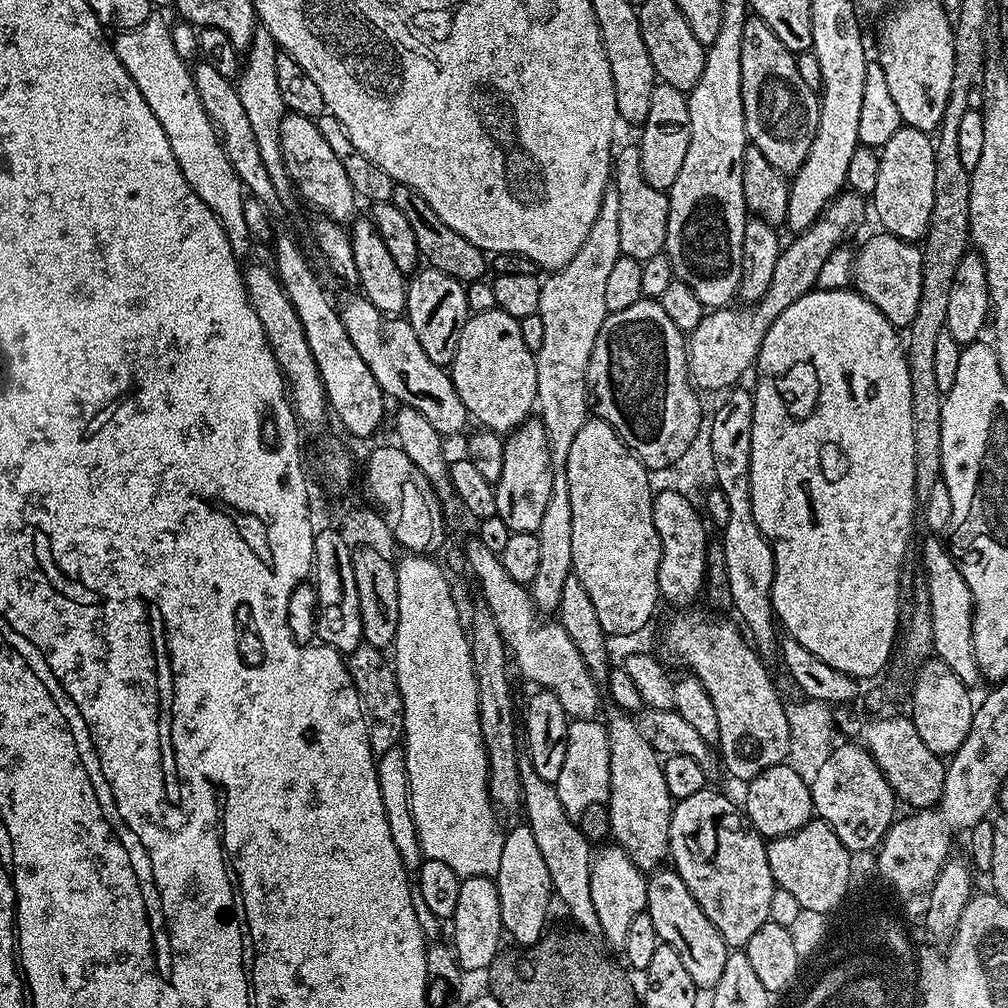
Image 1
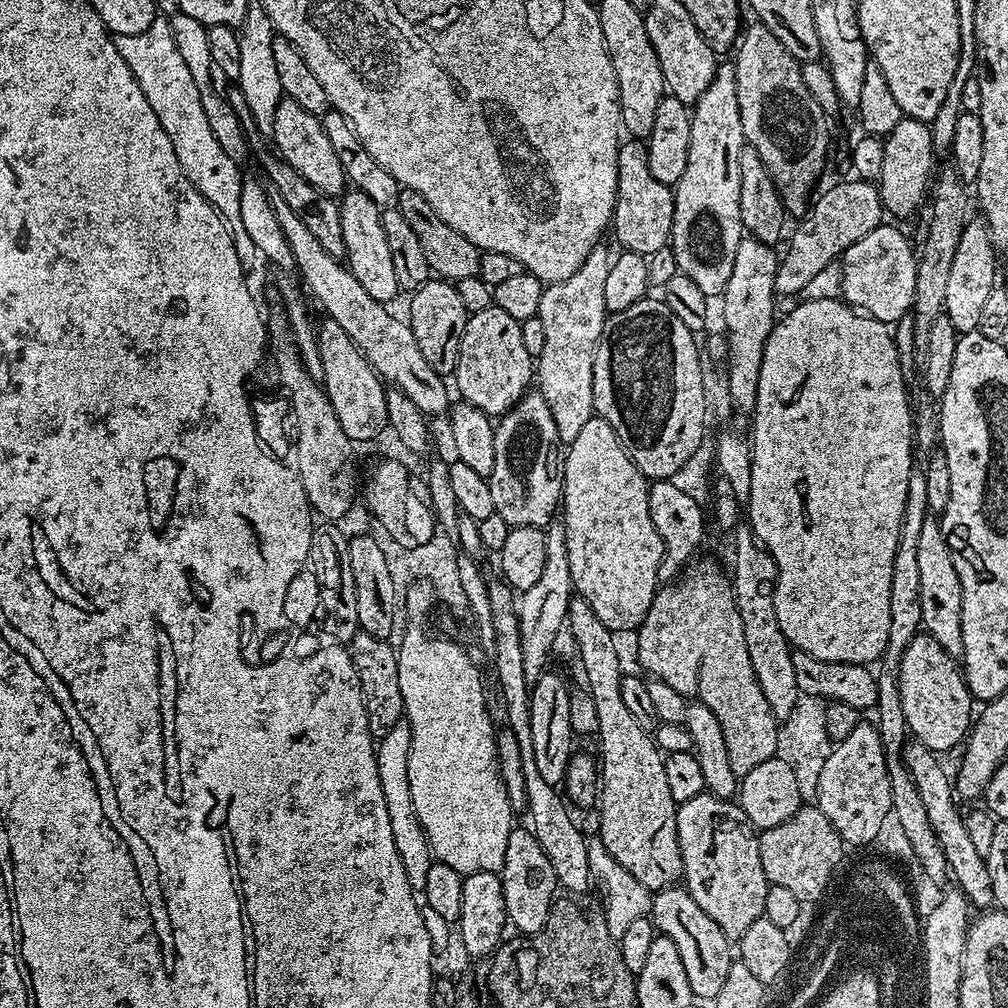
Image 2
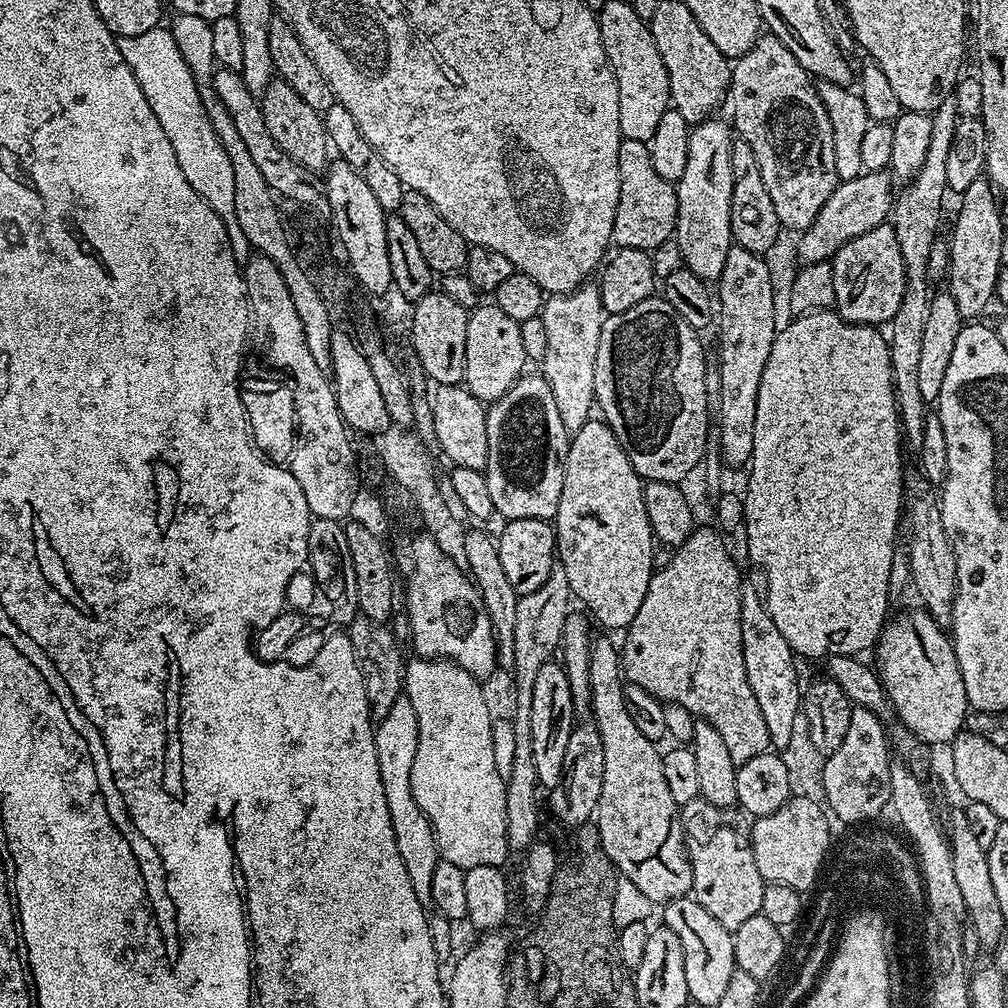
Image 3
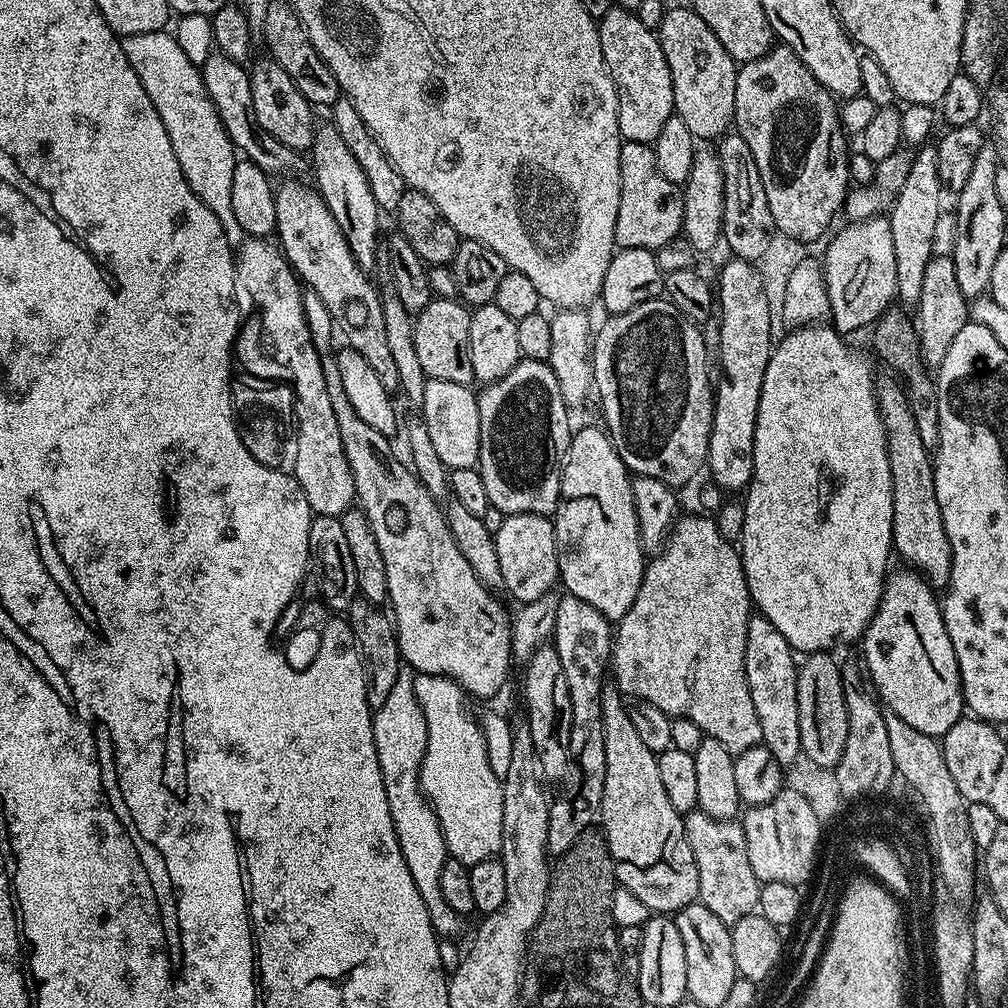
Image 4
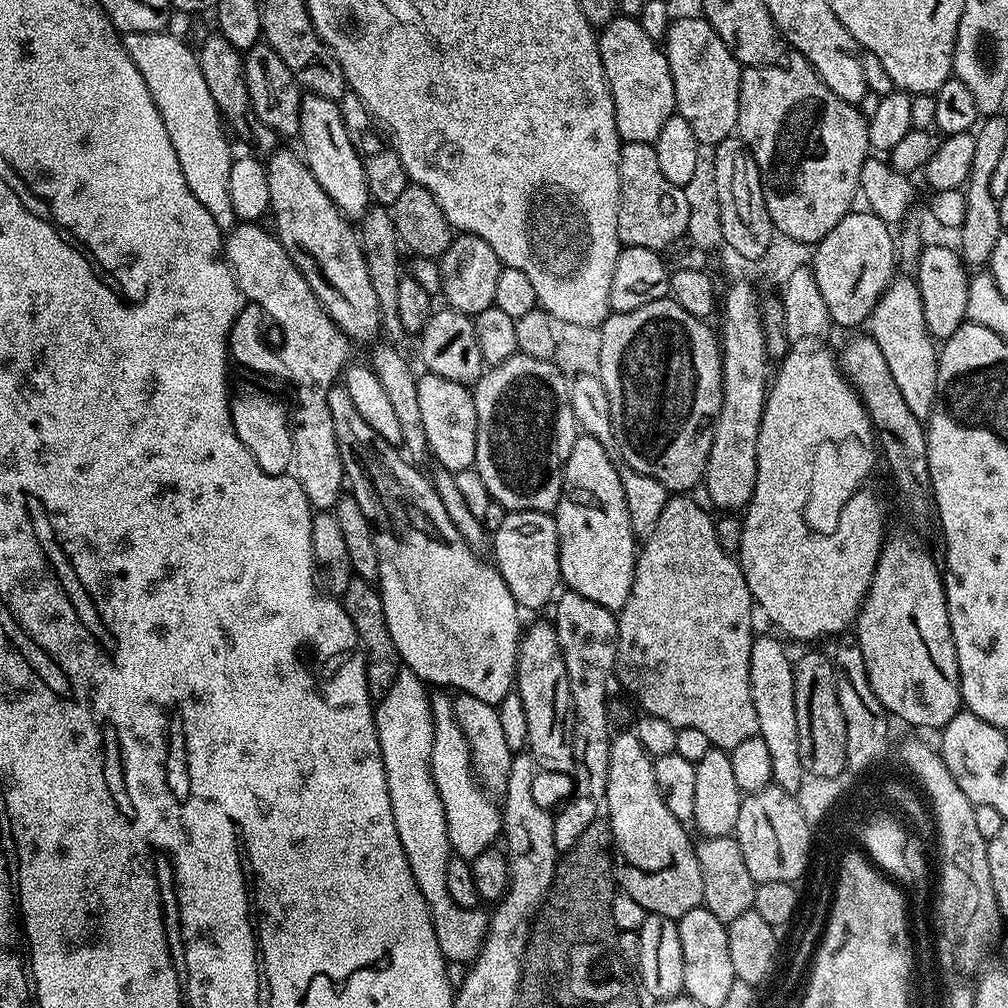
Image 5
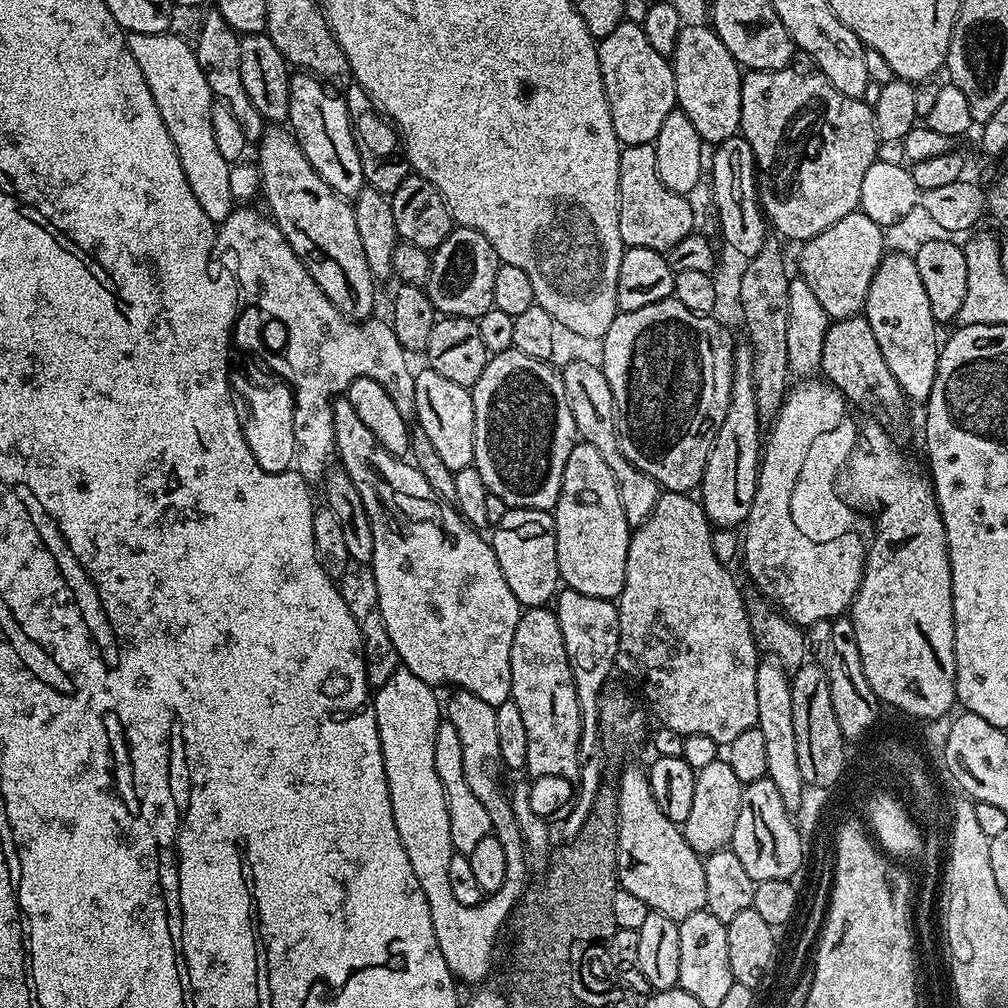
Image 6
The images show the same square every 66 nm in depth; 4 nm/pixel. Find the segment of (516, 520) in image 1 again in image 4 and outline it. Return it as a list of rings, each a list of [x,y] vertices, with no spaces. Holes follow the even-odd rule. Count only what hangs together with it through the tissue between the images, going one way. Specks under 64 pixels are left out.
[[[521,359],[520,363],[514,366],[514,370],[510,370],[510,374],[487,385],[483,391],[484,393],[481,391],[478,396],[478,418],[480,419],[480,462],[478,467],[482,474],[482,483],[486,485],[489,505],[502,510],[509,516],[533,512],[539,516],[551,517],[560,500],[560,470],[564,467],[564,456],[568,453],[568,443],[572,440],[574,431],[573,425],[568,425],[570,409],[562,398],[562,390],[558,390],[558,378],[554,378],[554,370],[545,361]]]

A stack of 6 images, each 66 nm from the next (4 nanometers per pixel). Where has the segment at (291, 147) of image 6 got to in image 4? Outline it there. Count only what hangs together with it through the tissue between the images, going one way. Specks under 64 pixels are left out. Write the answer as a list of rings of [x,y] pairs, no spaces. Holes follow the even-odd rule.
[[[288,178],[283,181],[284,184],[275,189],[276,193],[276,230],[275,235],[280,236],[278,239],[279,247],[282,254],[287,258],[292,269],[296,271],[297,277],[307,287],[314,290],[314,294],[318,294],[318,298],[322,298],[322,302],[326,302],[326,310],[330,310],[333,325],[345,336],[347,347],[358,350],[358,354],[362,354],[362,358],[366,358],[366,362],[370,362],[370,366],[374,366],[374,374],[378,374],[378,378],[382,381],[382,386],[386,386],[389,394],[396,394],[401,391],[400,378],[398,369],[395,366],[394,357],[390,354],[389,341],[386,338],[386,325],[383,317],[383,302],[381,293],[376,293],[374,285],[368,281],[369,277],[358,266],[358,262],[354,262],[354,254],[350,254],[350,246],[346,242],[346,238],[342,234],[342,230],[338,230],[338,222],[334,222],[334,214],[330,214],[330,210],[326,206],[326,202],[321,198],[320,193],[315,187],[299,184],[301,181],[296,178]]]

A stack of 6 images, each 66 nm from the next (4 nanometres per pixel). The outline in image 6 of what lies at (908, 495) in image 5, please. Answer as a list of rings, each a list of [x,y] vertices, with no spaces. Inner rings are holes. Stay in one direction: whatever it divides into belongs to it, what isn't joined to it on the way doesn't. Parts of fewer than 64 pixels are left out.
[[[863,314],[829,323],[826,342],[822,342],[820,372],[827,383],[843,394],[849,405],[856,407],[857,404],[866,415],[876,419],[879,427],[893,430],[907,418],[909,405],[904,392],[894,374],[890,374],[890,366],[886,366],[886,358],[882,358],[878,338],[874,338],[874,330],[870,330],[870,322]]]

